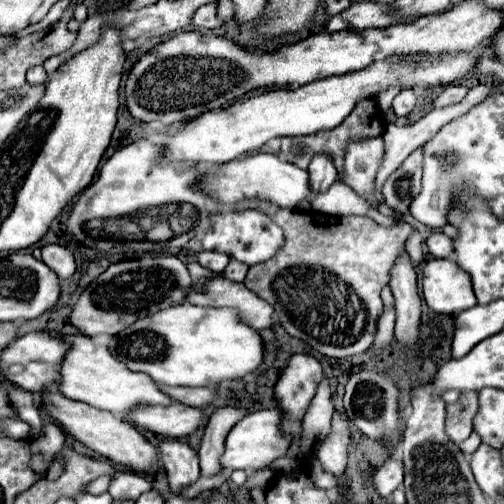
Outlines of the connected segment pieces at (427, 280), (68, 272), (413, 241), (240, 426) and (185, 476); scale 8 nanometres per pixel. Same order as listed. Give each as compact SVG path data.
M428 260L422 272L422 294L434 312L456 314L478 304L470 276L452 260Z
M60 244L42 246L42 262L50 266L60 276L60 280L66 280L76 272L74 254L66 246L60 246Z
M414 232L414 234L408 238L406 250L408 250L408 254L412 256L414 266L418 266L420 258L422 258L422 236L420 236L420 232Z
M278 408L258 410L258 412L252 412L252 414L246 414L230 430L230 434L226 438L226 450L224 450L222 460L220 460L222 468L254 472L254 470L268 468L274 460L282 458L292 444L292 436L284 434L284 430L282 430L282 418L284 418L284 414Z
M162 440L160 442L160 458L162 458L164 470L168 474L170 490L174 494L178 494L180 488L184 488L200 478L198 454L186 442Z

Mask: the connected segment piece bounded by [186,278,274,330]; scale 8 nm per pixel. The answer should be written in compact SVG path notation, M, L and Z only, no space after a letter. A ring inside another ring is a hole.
M214 278L206 282L202 292L190 290L186 296L196 306L214 306L214 308L236 308L240 320L250 324L256 330L270 328L272 322L272 306L252 294L244 284L230 282L224 278Z

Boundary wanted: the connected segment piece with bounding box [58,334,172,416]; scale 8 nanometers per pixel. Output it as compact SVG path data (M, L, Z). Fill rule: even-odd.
M82 334L68 336L66 340L72 344L72 348L68 350L68 356L62 362L62 380L58 388L70 400L80 400L118 416L128 416L128 412L132 412L140 404L152 404L152 406L172 404L172 398L164 394L148 374L128 370L128 366L120 364L106 346L96 346L88 336Z

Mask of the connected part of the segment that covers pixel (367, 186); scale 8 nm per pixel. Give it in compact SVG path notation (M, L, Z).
M374 136L374 138L364 138L364 140L358 140L358 142L350 142L348 148L346 148L346 154L344 154L344 176L342 176L342 182L348 184L352 190L356 190L372 206L376 206L372 202L372 192L374 192L372 186L374 186L376 172L380 168L382 156L384 156L384 140L382 140L382 136Z

